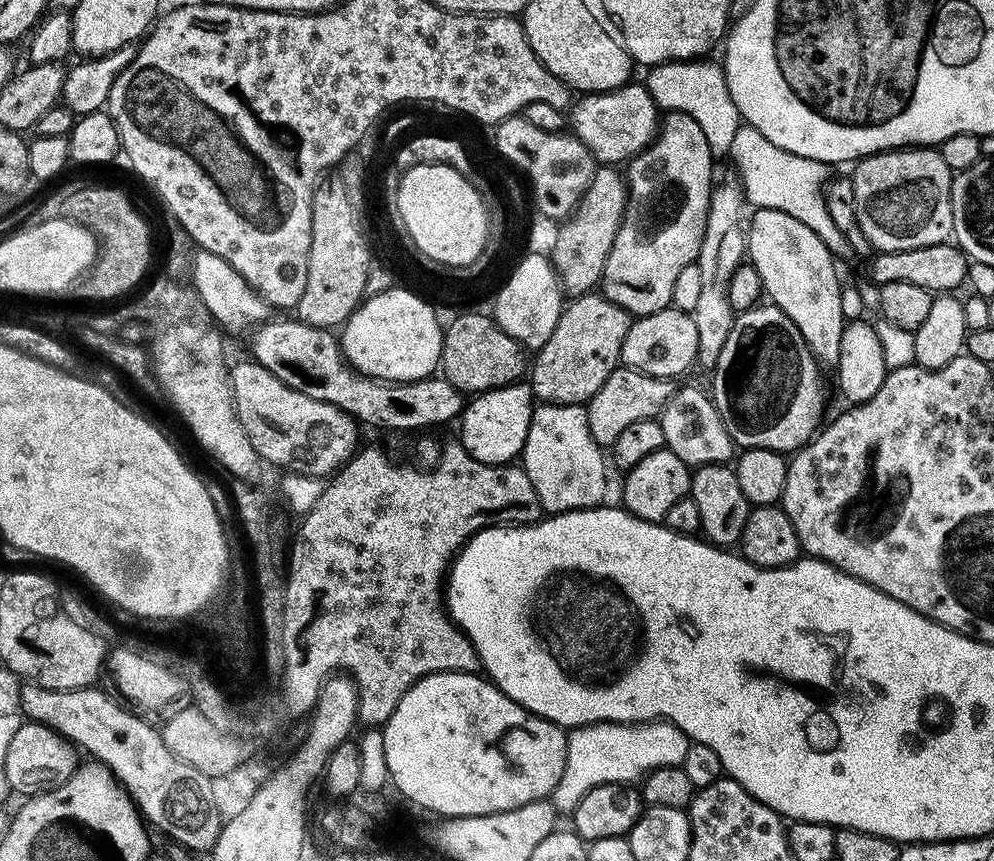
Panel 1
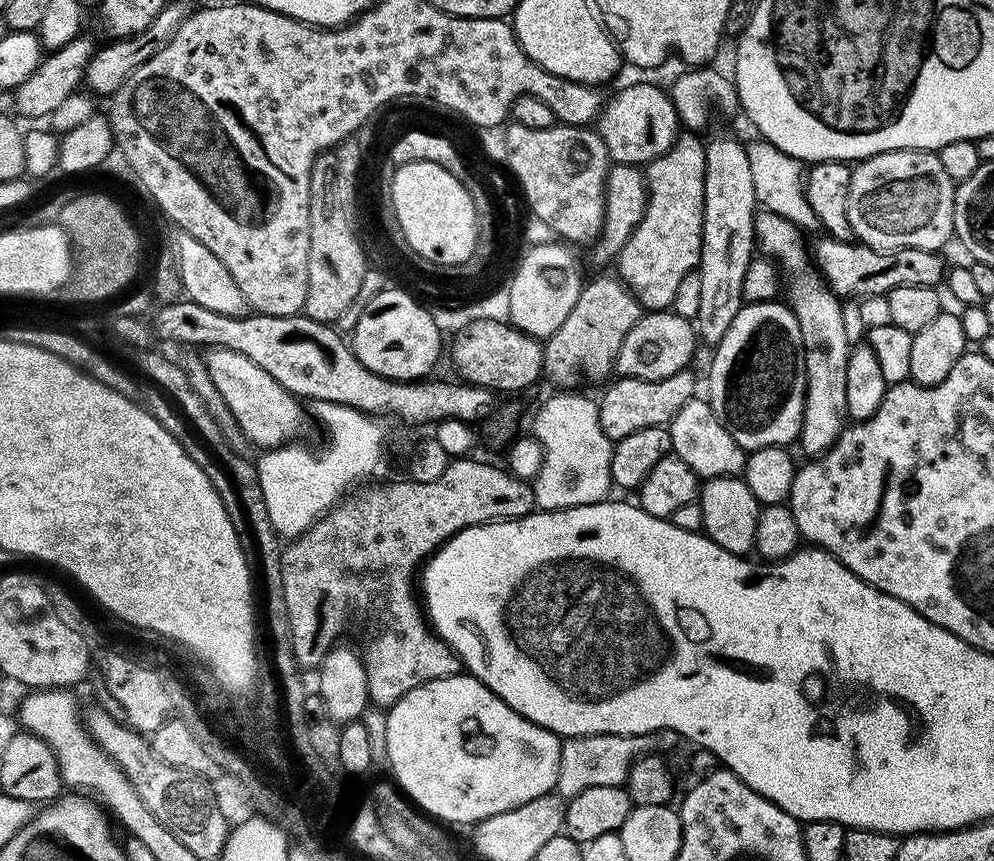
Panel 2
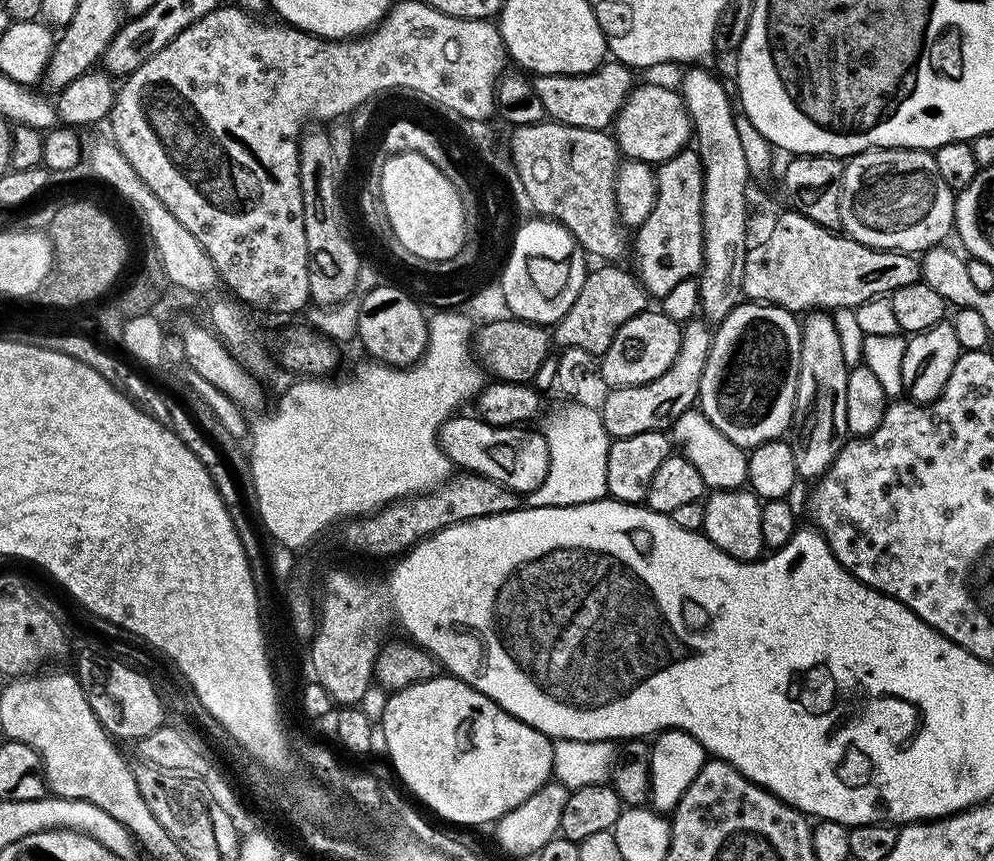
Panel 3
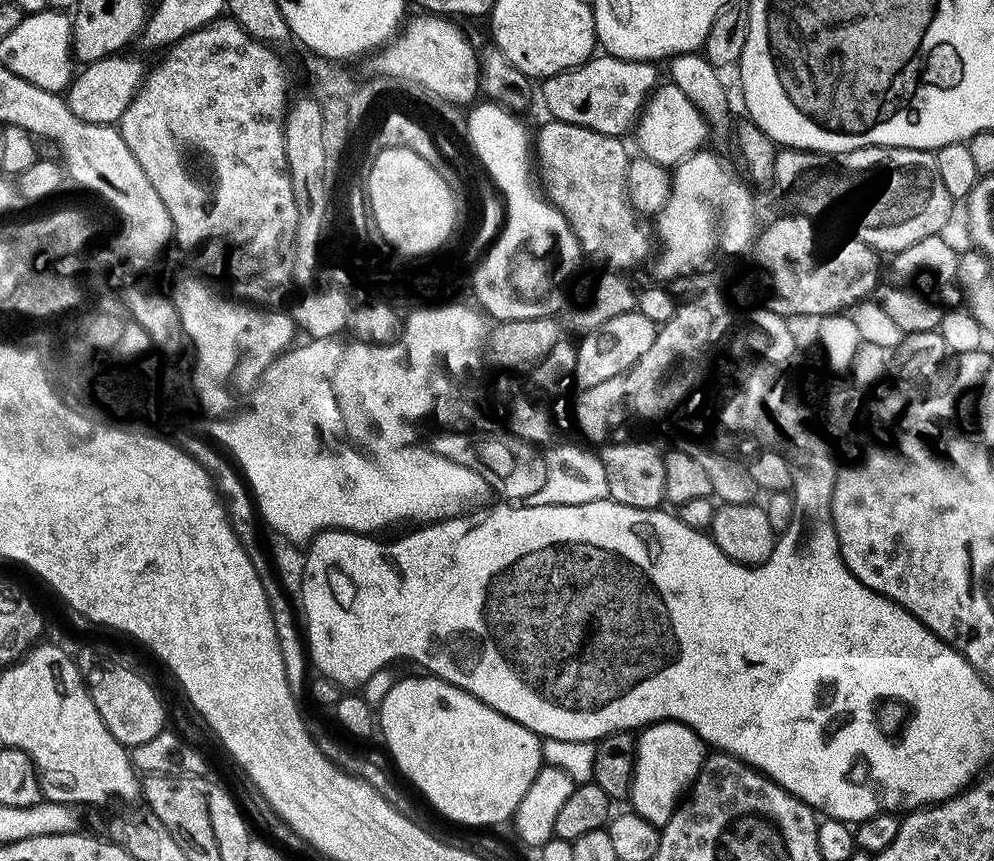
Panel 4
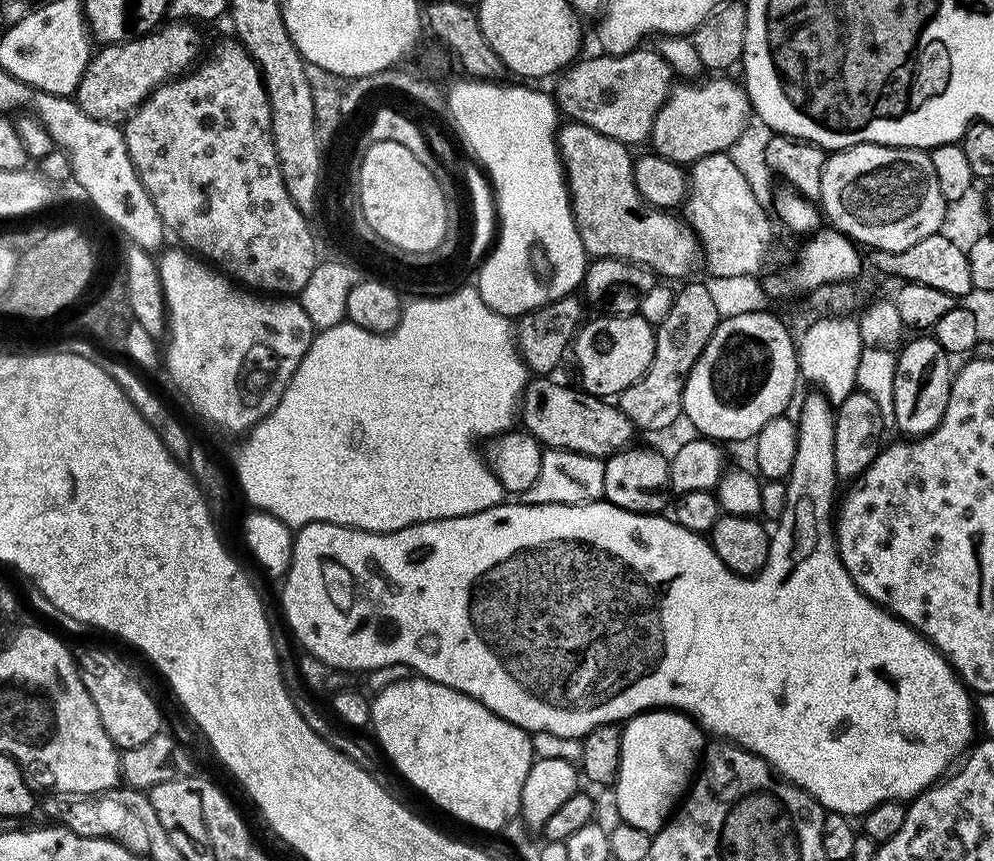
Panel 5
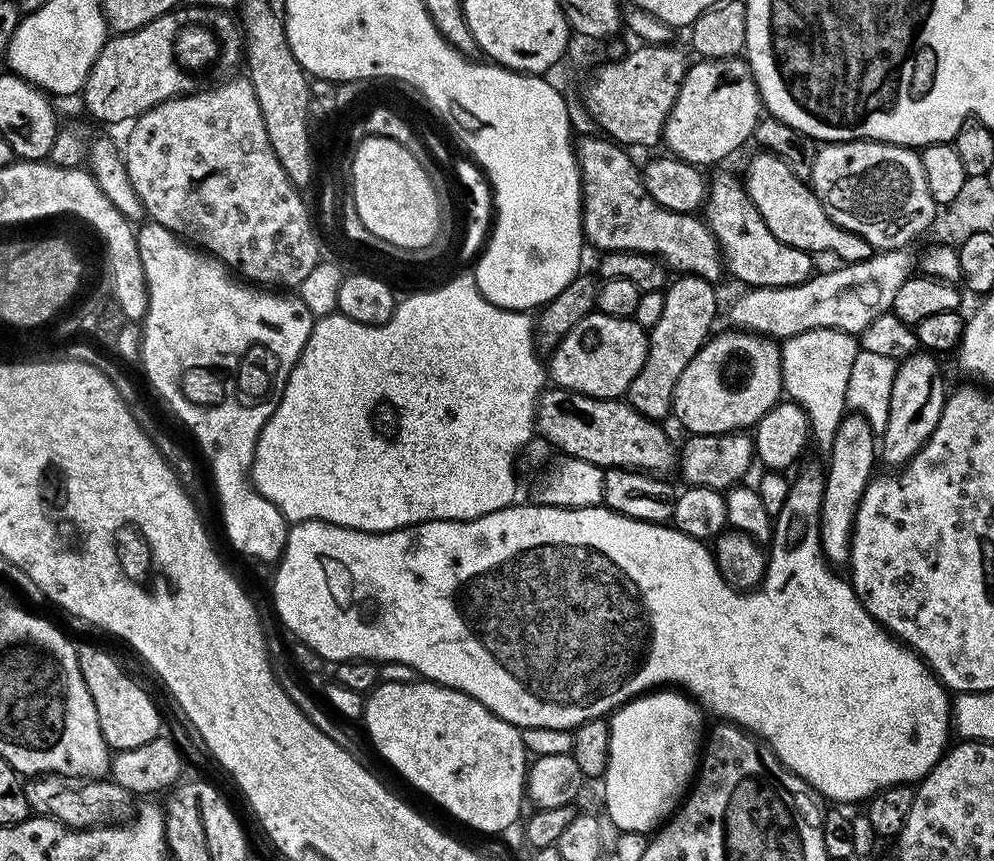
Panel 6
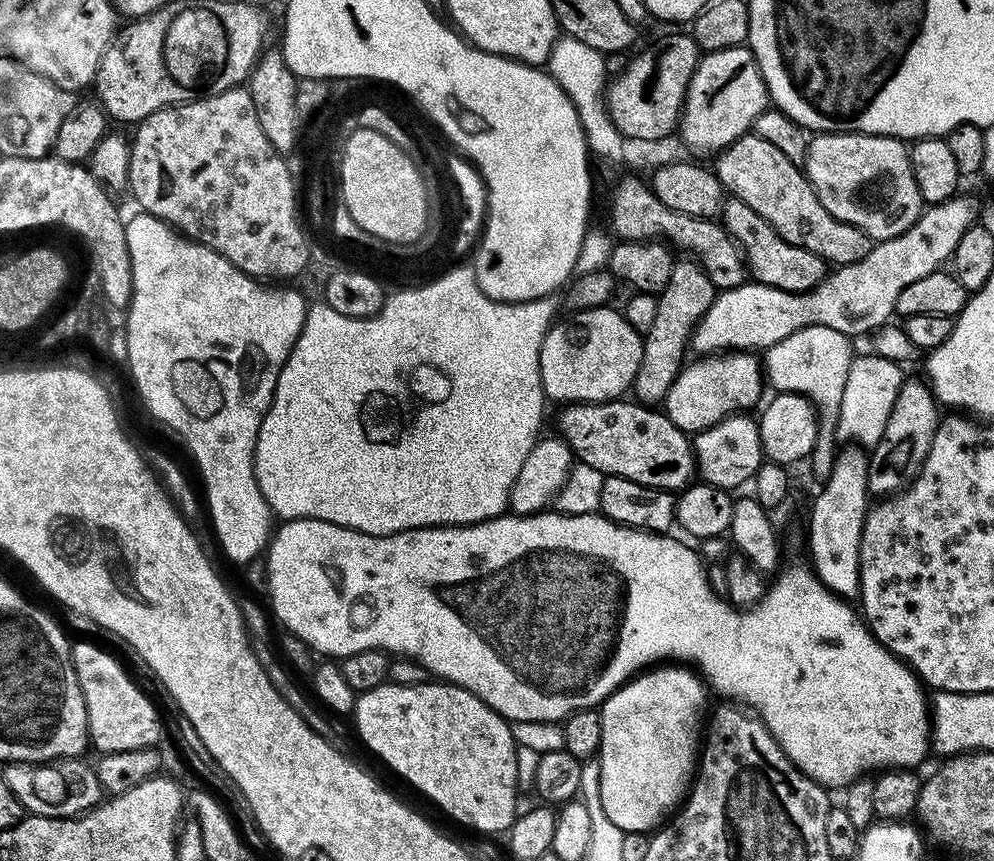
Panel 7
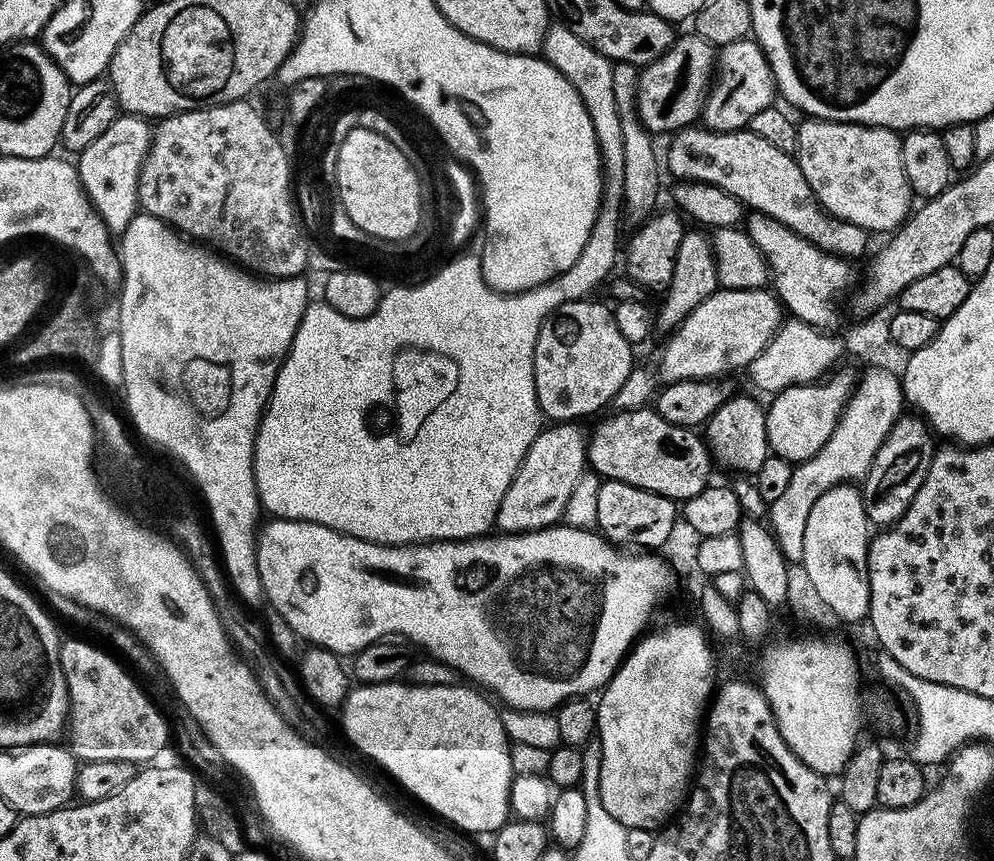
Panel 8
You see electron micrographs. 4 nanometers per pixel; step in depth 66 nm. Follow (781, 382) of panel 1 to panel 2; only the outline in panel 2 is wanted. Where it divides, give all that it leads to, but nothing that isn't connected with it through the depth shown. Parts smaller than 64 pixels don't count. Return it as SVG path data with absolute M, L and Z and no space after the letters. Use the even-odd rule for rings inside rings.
M745 303L734 318L725 337L715 345L712 365L708 368L708 393L706 399L718 422L746 450L754 448L778 448L788 446L799 437L804 417L804 395L808 379L798 362L804 359L802 330L798 330L798 318L787 303Z

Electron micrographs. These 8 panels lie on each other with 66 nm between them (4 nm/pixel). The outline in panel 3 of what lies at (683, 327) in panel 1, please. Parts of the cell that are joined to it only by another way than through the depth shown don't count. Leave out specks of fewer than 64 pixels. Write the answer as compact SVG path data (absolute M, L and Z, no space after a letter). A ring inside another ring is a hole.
M645 310L623 324L599 361L601 376L612 388L628 388L631 384L648 384L651 380L657 380L666 374L680 353L681 325L670 319L663 310L652 311Z

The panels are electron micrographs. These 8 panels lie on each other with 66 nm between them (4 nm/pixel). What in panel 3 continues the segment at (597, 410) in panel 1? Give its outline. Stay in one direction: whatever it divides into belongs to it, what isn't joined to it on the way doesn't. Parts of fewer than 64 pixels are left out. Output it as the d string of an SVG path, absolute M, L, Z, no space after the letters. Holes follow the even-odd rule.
M693 318L683 325L680 353L657 380L648 384L631 384L628 388L612 388L605 404L598 409L609 437L633 436L643 432L671 429L672 423L697 403L706 358L712 349L714 332L703 319Z

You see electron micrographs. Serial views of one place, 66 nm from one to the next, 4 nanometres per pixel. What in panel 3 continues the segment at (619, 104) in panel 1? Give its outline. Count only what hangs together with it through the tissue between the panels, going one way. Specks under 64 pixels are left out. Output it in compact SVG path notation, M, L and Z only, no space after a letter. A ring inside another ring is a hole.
M637 83L616 115L614 139L617 148L629 160L641 160L659 166L685 151L693 139L693 124L681 93L664 84Z

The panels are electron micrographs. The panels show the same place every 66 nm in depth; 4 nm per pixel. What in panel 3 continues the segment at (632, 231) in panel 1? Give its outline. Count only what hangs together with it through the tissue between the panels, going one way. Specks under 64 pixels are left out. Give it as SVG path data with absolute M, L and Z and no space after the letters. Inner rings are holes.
M685 150L674 158L665 160L655 169L656 173L656 205L650 210L650 218L635 229L634 252L636 248L636 268L638 279L649 297L662 298L678 286L678 282L699 277L704 267L703 246L703 166L696 150Z

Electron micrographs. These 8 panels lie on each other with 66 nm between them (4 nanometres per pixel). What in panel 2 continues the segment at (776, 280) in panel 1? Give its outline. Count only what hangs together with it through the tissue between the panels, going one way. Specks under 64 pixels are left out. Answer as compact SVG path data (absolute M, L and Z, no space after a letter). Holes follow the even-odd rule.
M760 210L755 213L755 243L765 257L775 261L781 273L788 272L786 303L798 318L798 330L802 330L802 367L808 385L798 445L805 452L805 457L819 458L835 444L846 427L846 370L853 345L846 338L846 325L842 323L844 306L841 297L832 292L814 267L809 245L804 245L804 237L805 233L800 228L774 212Z

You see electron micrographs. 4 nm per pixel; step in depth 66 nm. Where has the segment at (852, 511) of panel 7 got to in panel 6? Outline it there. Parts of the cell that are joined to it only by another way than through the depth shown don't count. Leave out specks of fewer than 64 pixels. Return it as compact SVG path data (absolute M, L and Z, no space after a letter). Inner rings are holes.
M849 413L839 424L834 442L828 453L830 462L826 467L823 500L820 507L820 548L826 560L834 566L848 561L853 520L857 506L869 481L873 479L874 464L878 462L878 440L869 423L859 413Z

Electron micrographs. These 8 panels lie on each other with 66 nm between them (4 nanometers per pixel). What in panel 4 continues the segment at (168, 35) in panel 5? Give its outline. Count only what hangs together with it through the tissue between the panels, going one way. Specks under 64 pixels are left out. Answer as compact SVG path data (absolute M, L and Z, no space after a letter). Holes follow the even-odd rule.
M117 54L83 65L73 75L72 83L66 89L66 99L70 111L82 118L82 122L115 125L122 118L126 106L140 89L140 83L146 75L146 67L136 56Z

